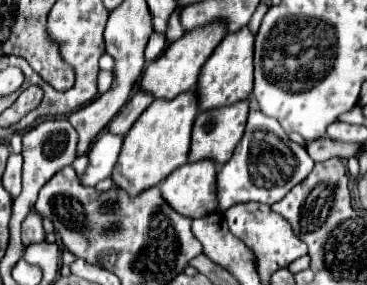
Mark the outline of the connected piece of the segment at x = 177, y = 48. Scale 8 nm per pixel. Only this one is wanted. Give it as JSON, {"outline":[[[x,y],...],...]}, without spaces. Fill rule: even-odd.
{"outline":[[[210,25],[210,29],[194,29],[194,33],[184,33],[178,41],[170,43],[158,59],[146,65],[140,89],[150,93],[154,99],[174,99],[180,93],[192,91],[196,87],[196,79],[200,75],[202,65],[212,55],[224,35],[226,33],[222,33],[222,25]]]}

